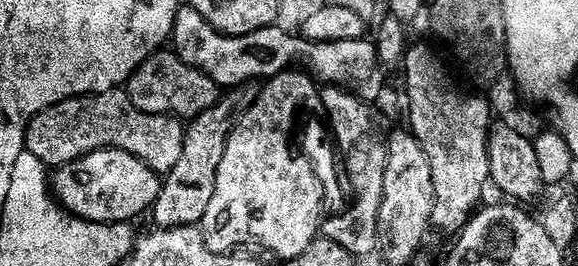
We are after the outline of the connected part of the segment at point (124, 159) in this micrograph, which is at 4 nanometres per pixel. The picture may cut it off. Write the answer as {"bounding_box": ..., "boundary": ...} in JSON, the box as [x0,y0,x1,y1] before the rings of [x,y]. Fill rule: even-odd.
{"bounding_box":[52,148,162,224],"boundary":[[[102,148],[99,152],[81,156],[71,164],[57,169],[52,176],[52,192],[58,203],[67,212],[86,220],[89,224],[125,224],[137,221],[136,218],[141,212],[149,213],[153,209],[161,189],[162,180],[159,173],[152,171],[148,165],[140,162],[132,154],[115,148]]]}

